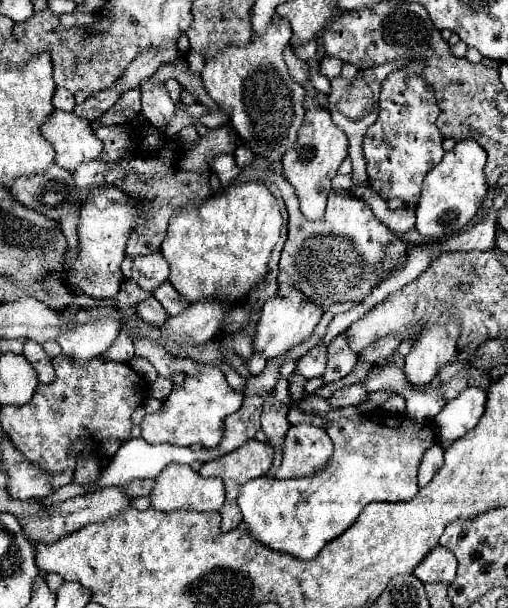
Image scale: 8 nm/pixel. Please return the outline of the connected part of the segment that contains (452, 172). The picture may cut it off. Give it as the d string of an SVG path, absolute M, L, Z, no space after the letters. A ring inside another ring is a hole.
M463 139L457 141L455 147L443 155L441 163L435 165L425 175L421 199L417 205L417 225L415 225L421 235L443 241L457 235L463 227L467 227L473 221L489 189L483 175L485 157L487 157L485 149L475 139Z

